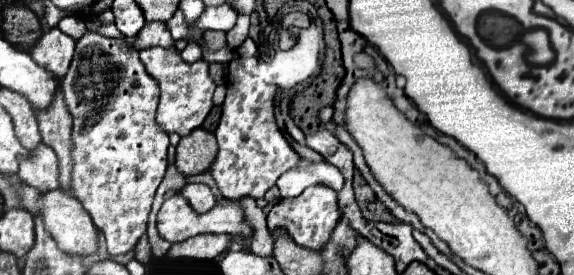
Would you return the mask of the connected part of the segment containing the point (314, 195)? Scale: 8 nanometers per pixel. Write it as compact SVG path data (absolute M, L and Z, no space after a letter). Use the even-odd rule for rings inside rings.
M310 186L302 196L292 198L292 200L280 200L272 212L268 214L268 228L270 232L276 230L286 230L286 234L298 244L308 250L322 250L324 244L332 238L332 232L340 220L338 212L338 200L336 192L328 186Z

